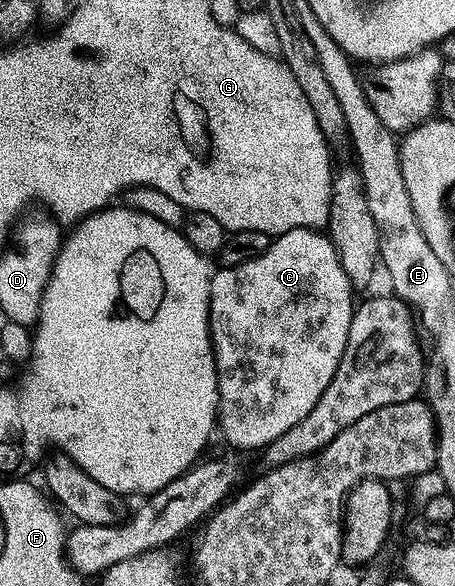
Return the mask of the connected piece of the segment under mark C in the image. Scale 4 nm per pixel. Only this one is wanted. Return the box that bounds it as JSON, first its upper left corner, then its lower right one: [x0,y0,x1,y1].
[208,227,354,449]

